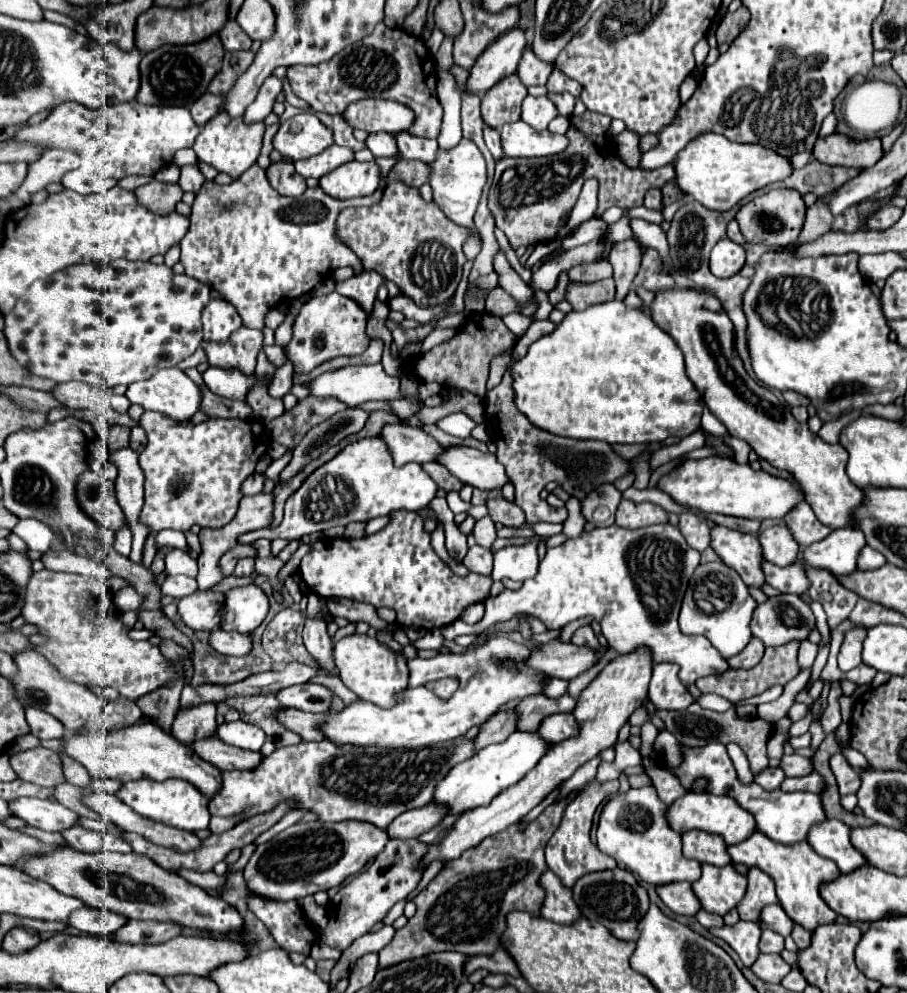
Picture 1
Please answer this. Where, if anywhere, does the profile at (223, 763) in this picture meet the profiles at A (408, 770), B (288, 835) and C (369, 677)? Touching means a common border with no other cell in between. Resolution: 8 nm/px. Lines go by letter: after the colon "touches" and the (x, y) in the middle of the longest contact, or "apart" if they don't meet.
A: touches (244, 770)
B: apart
C: apart

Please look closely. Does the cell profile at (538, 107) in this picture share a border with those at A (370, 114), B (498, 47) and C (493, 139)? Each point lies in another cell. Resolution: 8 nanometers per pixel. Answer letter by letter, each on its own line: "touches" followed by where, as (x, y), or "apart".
A: apart
B: apart
C: apart

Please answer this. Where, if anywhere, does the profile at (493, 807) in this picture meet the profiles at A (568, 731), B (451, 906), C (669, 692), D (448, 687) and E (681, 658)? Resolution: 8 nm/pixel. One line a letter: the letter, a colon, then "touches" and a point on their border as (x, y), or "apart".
A: touches (575, 735)
B: touches (480, 841)
C: touches (649, 681)
D: apart
E: touches (640, 646)

